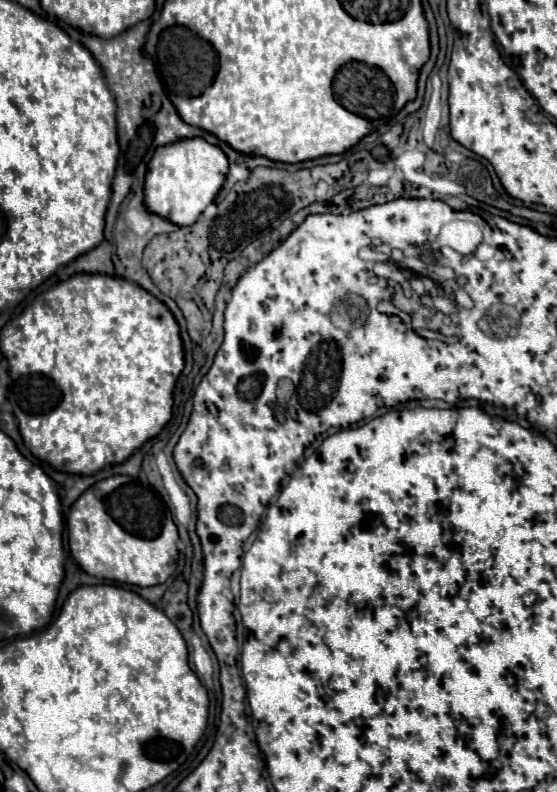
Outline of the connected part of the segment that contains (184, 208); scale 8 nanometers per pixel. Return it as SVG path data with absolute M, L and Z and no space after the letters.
M184 138L156 148L146 174L146 204L148 210L178 226L190 226L202 210L216 198L228 174L226 154L204 138Z

